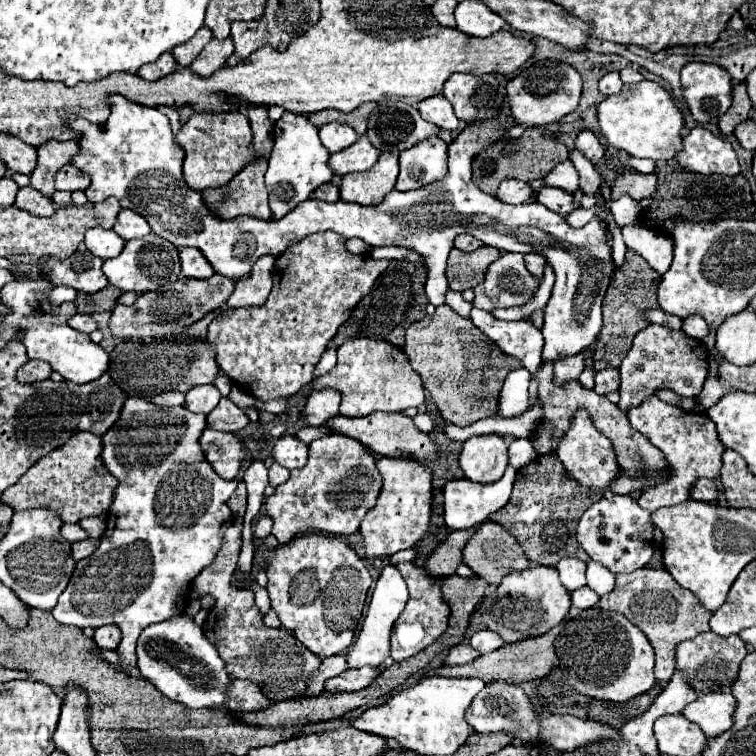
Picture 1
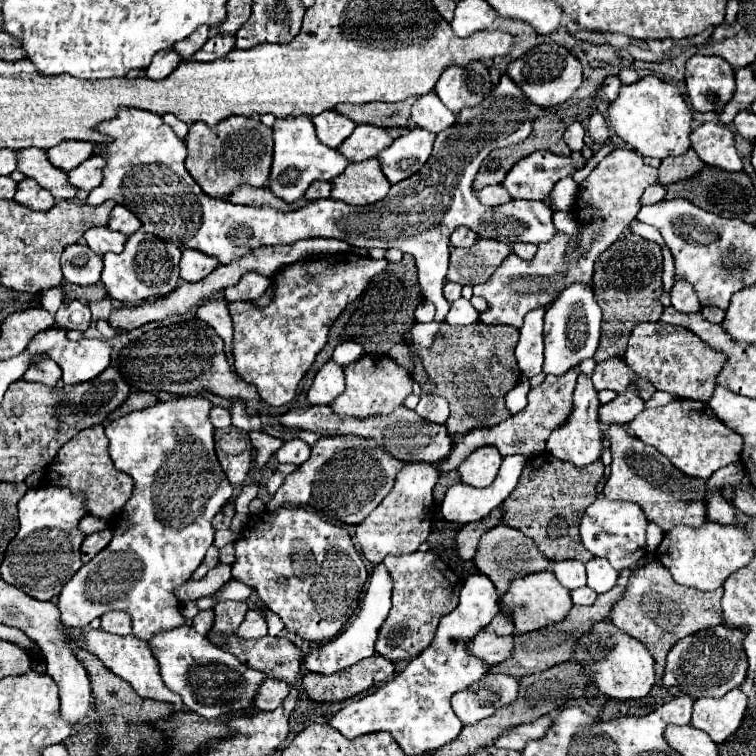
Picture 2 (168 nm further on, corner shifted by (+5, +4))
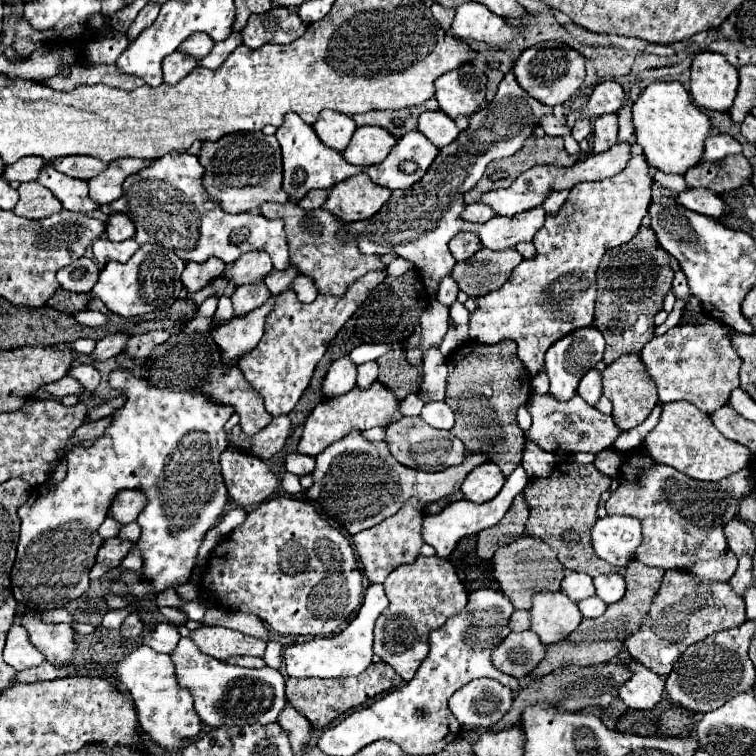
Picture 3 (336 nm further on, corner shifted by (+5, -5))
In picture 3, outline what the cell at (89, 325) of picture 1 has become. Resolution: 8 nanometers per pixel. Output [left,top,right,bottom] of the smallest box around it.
[76,309,106,327]

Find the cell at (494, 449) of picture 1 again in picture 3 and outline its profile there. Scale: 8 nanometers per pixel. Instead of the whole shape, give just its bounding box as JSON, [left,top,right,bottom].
[462,463,504,503]

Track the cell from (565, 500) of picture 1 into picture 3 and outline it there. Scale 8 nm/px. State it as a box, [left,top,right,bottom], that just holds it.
[524,463,626,577]

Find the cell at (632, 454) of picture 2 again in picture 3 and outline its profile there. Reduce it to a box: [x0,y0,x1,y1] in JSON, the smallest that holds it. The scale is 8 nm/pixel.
[606,465,754,569]

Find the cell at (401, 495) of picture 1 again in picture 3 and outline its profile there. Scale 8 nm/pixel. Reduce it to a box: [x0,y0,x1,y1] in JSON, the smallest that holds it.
[352,499,424,583]

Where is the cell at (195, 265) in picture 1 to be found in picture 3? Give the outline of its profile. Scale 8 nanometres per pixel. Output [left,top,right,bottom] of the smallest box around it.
[182,257,226,293]

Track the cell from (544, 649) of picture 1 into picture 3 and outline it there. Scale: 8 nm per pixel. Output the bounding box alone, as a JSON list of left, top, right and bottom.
[530,561,662,679]

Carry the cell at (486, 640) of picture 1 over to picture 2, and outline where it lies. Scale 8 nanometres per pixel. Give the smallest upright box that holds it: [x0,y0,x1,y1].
[486,614,514,636]

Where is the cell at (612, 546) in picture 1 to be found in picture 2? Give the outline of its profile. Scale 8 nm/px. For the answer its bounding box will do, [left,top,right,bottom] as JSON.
[580,498,646,572]

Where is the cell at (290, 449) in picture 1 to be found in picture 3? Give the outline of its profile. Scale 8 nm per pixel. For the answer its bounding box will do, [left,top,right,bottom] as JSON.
[286,453,316,477]

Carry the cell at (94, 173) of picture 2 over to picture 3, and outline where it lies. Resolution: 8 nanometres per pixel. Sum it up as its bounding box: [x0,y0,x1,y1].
[88,157,152,205]

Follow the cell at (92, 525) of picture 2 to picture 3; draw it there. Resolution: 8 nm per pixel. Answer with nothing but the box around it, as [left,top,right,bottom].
[98,517,124,539]

